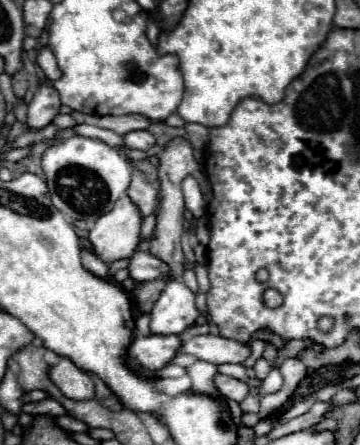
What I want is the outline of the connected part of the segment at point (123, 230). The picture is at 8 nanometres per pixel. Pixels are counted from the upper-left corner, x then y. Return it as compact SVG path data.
M129 196L119 198L115 208L109 214L99 216L89 232L93 254L97 254L97 258L101 258L105 264L129 258L139 246L141 222L143 218L131 204Z

